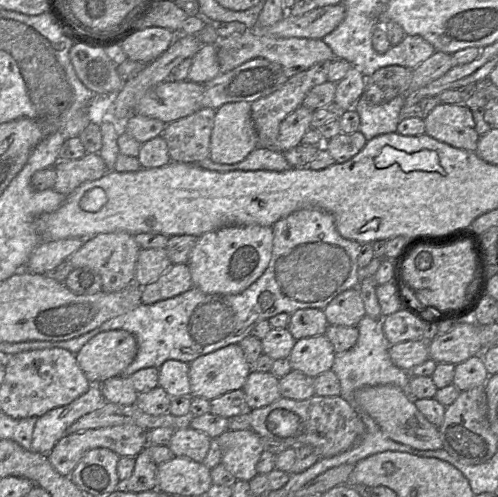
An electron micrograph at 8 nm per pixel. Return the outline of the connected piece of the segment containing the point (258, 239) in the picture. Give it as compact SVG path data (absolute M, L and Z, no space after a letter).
M231 225L198 237L187 262L194 286L207 294L239 294L266 270L272 257L271 226Z

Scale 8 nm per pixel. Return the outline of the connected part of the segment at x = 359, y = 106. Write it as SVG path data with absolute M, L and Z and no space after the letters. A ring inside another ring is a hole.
M362 95L354 105L360 116L359 131L369 141L376 136L393 133L401 121L401 109L406 95L399 95L387 103L374 105Z

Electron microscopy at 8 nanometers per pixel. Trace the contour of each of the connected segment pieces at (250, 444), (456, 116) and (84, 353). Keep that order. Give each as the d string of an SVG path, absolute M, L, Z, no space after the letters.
M251 429L227 430L215 438L222 452L221 464L237 480L249 481L257 473L257 463L264 451L263 438Z
M464 104L437 105L424 119L425 133L432 138L452 147L475 152L480 135L475 129L475 122L471 110Z
M125 330L102 332L75 354L76 361L91 384L122 375L137 355L137 340Z

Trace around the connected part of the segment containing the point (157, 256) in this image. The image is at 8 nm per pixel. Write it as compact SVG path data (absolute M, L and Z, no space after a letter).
M165 248L140 249L134 283L143 287L156 281L172 266Z

